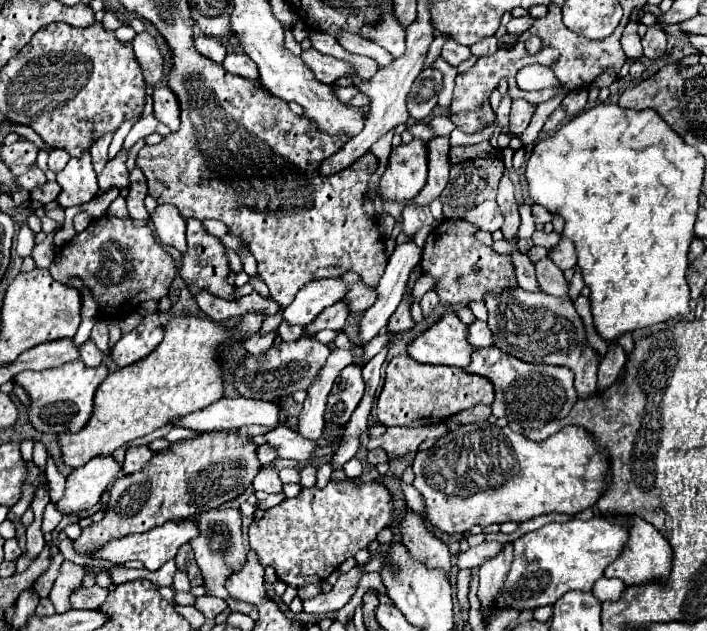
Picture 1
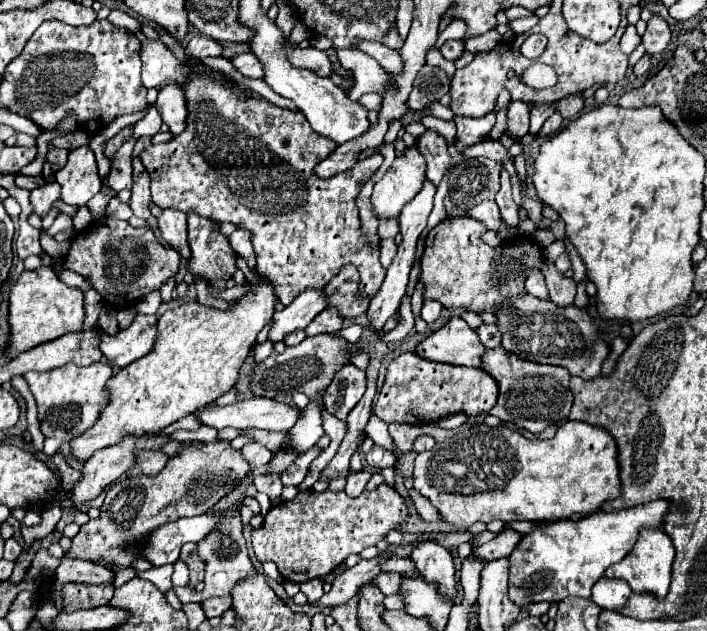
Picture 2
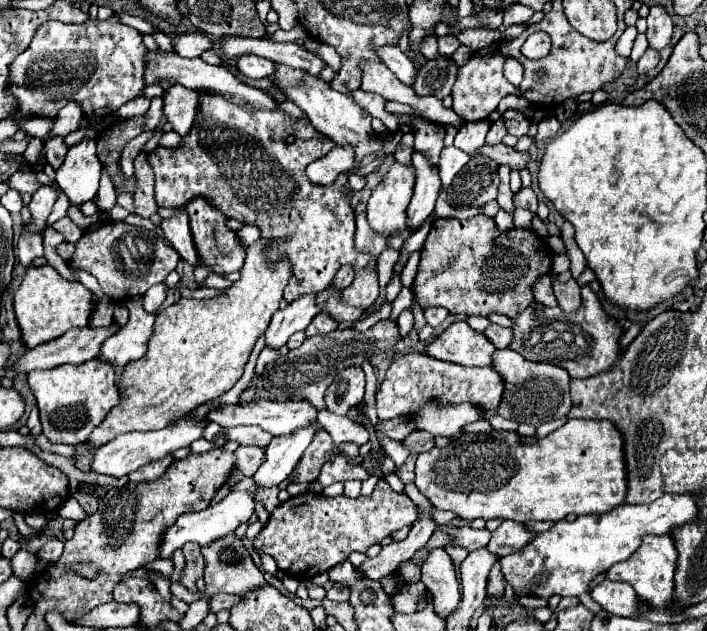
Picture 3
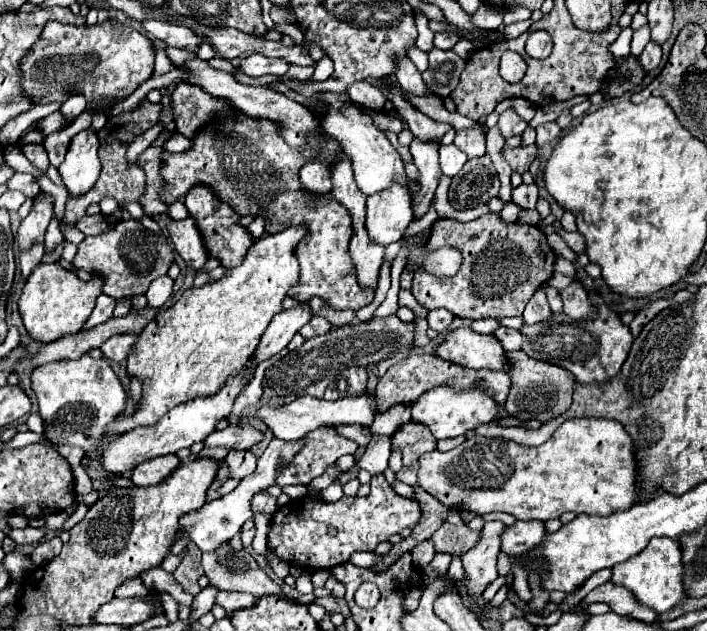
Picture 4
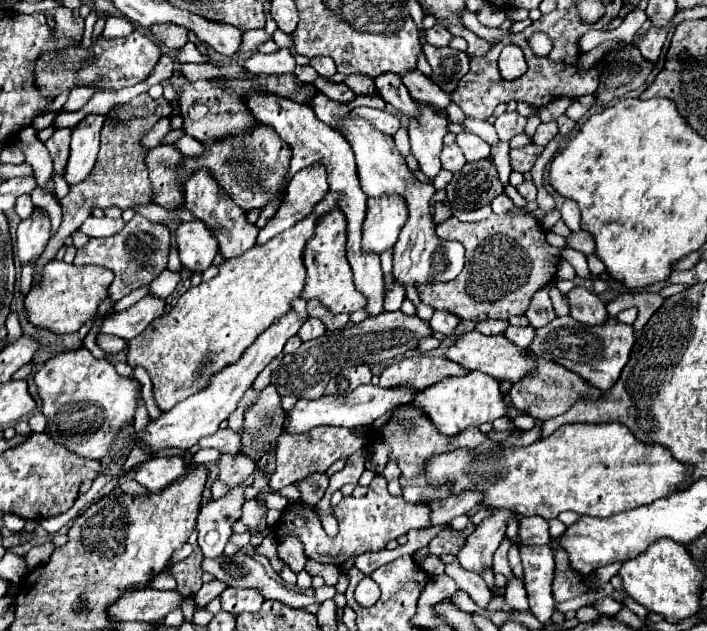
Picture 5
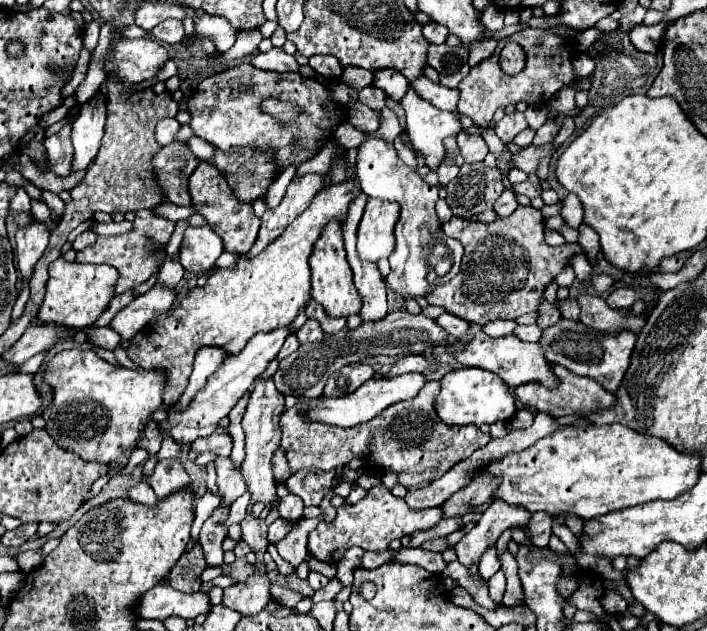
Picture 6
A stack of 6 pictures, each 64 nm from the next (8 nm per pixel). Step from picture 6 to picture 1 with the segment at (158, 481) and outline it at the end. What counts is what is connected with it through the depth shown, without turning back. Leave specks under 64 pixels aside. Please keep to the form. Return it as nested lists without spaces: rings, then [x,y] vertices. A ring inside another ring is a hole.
[[[130,446],[126,450],[126,460],[124,460],[124,468],[122,472],[124,474],[134,474],[134,472],[140,472],[150,460],[152,460],[154,452],[146,446]]]

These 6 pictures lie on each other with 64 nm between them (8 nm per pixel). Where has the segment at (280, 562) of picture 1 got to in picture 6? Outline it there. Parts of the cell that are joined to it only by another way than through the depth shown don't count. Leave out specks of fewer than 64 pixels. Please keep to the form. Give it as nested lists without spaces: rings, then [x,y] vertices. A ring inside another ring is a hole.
[[[380,484],[368,490],[368,494],[356,504],[342,504],[338,508],[338,516],[332,526],[326,522],[318,522],[318,526],[308,534],[308,554],[320,562],[338,562],[344,552],[352,546],[362,550],[386,550],[390,540],[402,538],[416,530],[428,530],[442,518],[440,508],[412,510],[402,498],[390,494],[390,490]]]

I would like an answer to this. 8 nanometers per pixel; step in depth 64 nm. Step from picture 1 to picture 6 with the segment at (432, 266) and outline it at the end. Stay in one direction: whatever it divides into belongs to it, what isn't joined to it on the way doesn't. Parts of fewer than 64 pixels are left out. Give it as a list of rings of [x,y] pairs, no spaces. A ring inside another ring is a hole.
[[[518,206],[514,214],[496,218],[488,224],[452,216],[446,224],[442,224],[442,232],[462,242],[462,270],[456,278],[436,286],[424,298],[428,304],[442,306],[448,314],[480,326],[496,318],[514,320],[522,314],[534,312],[546,286],[576,252],[582,252],[578,244],[562,244],[556,248],[548,246],[544,242],[544,218],[540,210],[532,206]]]

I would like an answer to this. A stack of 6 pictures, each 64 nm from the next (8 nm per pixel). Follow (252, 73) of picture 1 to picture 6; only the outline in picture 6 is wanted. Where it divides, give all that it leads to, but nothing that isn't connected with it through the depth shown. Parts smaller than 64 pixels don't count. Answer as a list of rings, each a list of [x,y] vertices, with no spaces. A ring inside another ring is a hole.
[[[272,48],[270,52],[258,52],[250,58],[250,64],[258,70],[270,70],[270,72],[298,72],[298,62],[294,56],[286,54],[282,48]]]

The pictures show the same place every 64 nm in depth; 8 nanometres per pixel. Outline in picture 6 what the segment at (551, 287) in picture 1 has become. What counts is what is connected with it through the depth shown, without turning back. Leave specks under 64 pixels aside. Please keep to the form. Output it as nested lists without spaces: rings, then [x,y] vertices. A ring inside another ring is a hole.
[[[588,292],[578,294],[580,306],[580,322],[598,332],[620,332],[624,328],[638,334],[646,322],[642,314],[632,316],[630,310],[612,310],[600,296],[592,296]]]

